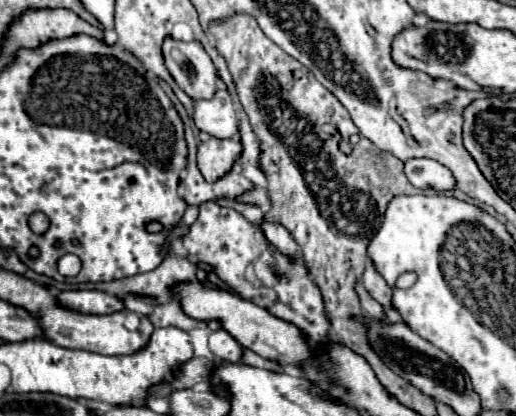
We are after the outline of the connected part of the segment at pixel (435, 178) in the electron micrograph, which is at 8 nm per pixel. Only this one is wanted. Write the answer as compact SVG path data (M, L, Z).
M425 157L407 159L403 163L403 171L405 171L407 179L419 189L431 187L435 191L445 191L445 189L453 189L453 185L455 185L451 171L433 159L425 159Z

